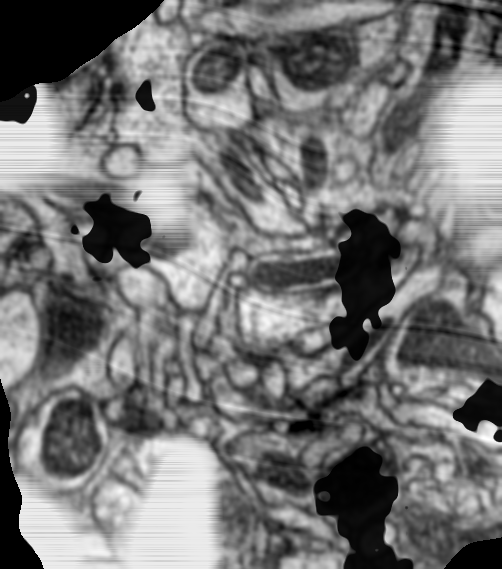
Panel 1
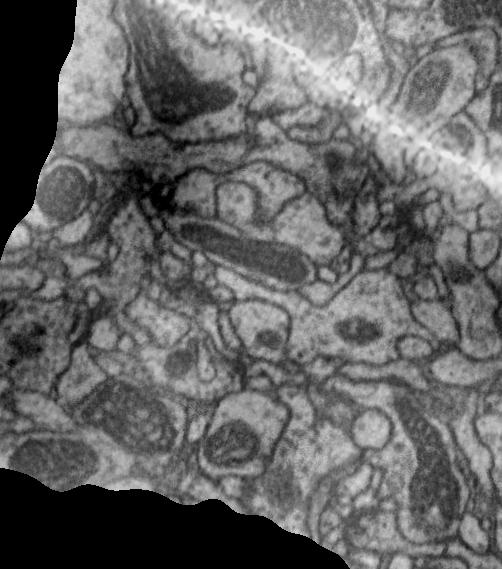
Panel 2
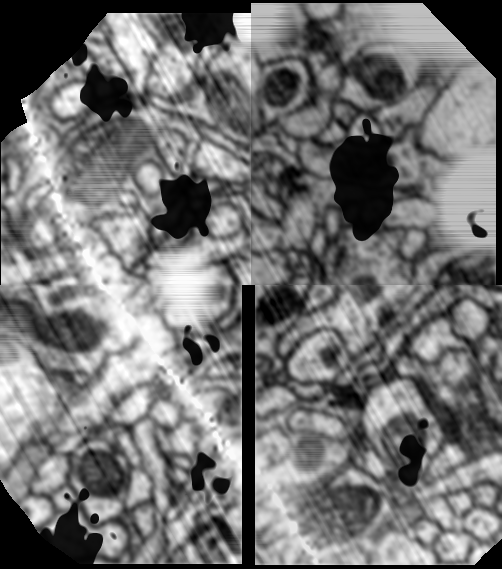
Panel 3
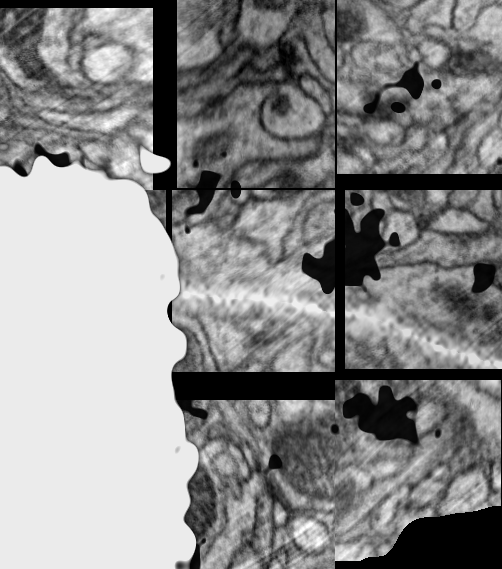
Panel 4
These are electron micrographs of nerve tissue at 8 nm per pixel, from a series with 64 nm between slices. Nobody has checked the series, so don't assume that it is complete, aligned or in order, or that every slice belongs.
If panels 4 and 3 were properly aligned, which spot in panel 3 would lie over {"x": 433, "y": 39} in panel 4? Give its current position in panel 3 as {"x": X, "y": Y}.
{"x": 262, "y": 530}

